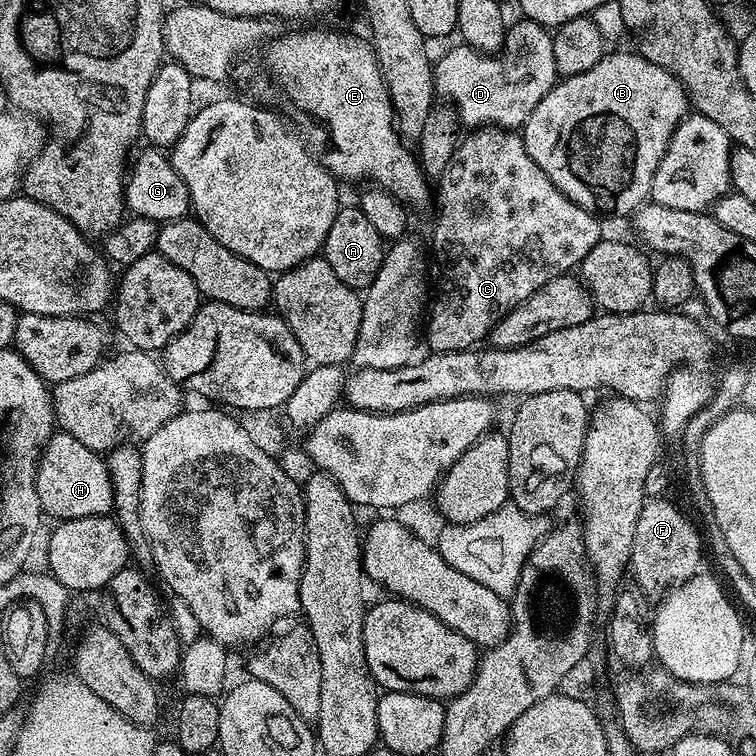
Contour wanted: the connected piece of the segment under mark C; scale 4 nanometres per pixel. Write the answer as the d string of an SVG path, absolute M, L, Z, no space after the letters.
M481 126L467 134L469 136L465 140L463 137L457 143L456 151L450 158L445 172L438 179L438 185L440 185L440 217L437 218L436 229L432 232L433 238L436 239L436 293L434 291L431 293L430 303L432 302L432 305L429 308L427 305L426 308L426 322L428 318L427 351L429 353L458 352L471 349L477 343L475 340L479 336L480 339L485 337L499 317L506 312L511 312L523 300L533 296L542 286L546 286L546 282L575 269L602 238L600 224L596 221L599 219L586 209L579 208L572 199L557 190L554 182L550 182L548 175L534 162L534 158L530 158L530 154L524 145L524 137L519 131L509 130L504 126Z

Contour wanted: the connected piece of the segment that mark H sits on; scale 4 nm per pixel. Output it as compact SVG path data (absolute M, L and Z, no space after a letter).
M53 431L50 443L43 449L36 466L36 488L41 509L47 515L49 512L56 522L102 516L113 511L111 474L108 472L105 457L82 446L82 442L78 442L69 432Z

